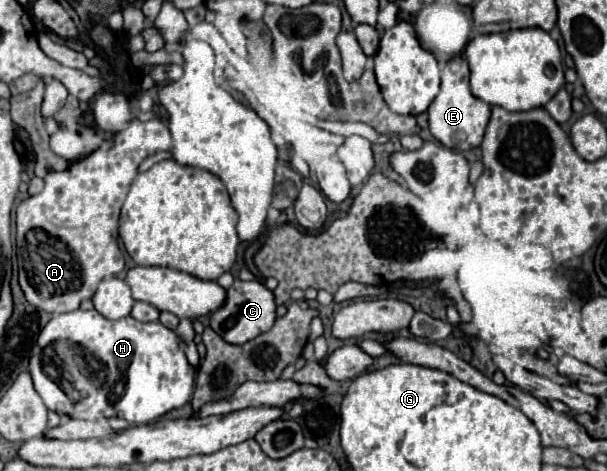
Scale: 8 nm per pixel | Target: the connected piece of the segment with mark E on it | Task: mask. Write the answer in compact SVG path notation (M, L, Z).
M462 55L452 57L444 71L442 71L442 85L440 93L428 107L428 123L430 123L430 133L440 141L444 147L450 147L454 151L468 151L474 149L482 143L484 129L490 121L490 105L480 101L470 93L468 85L468 63Z

